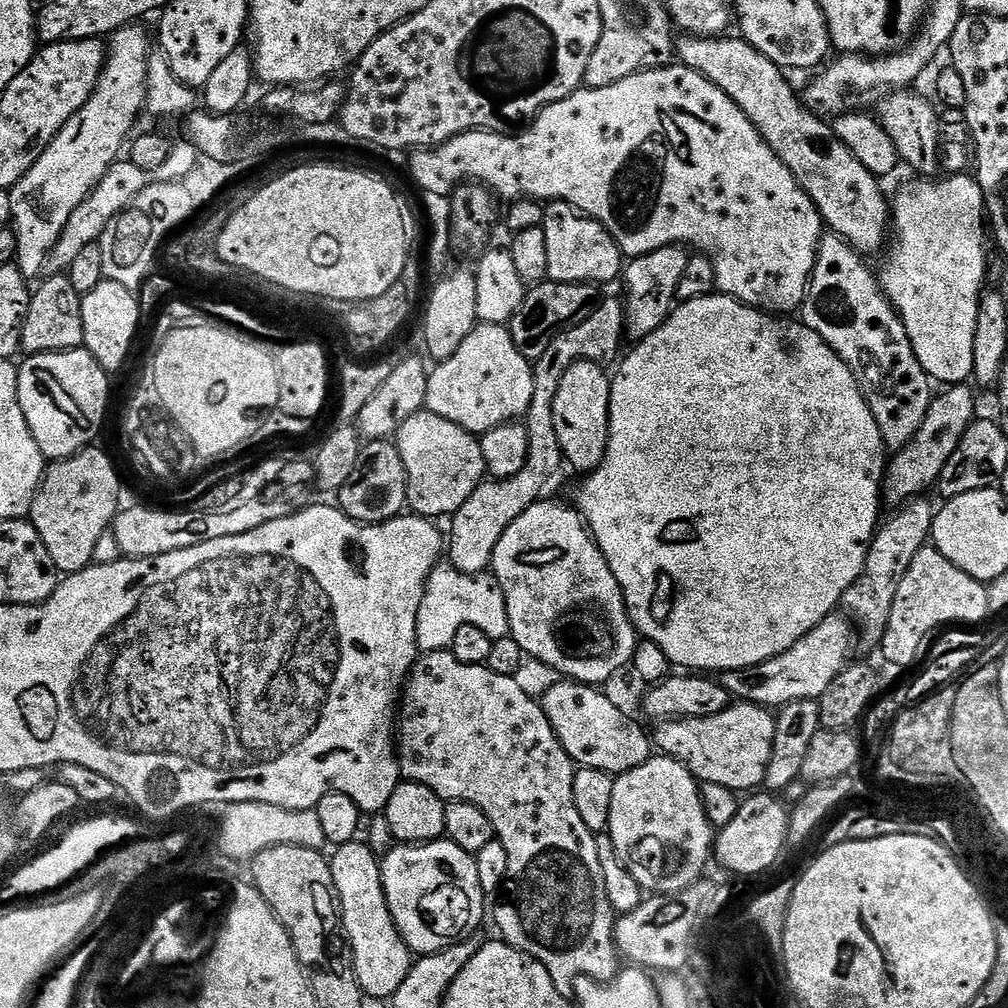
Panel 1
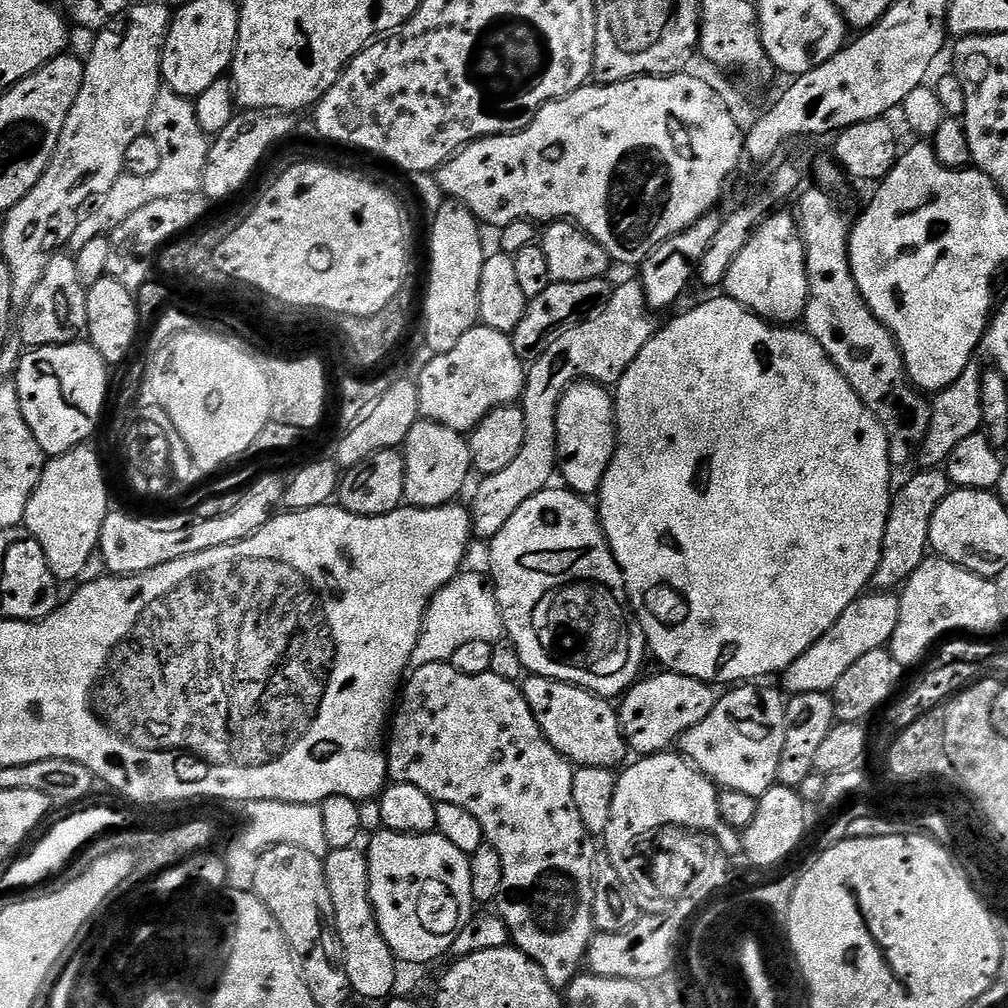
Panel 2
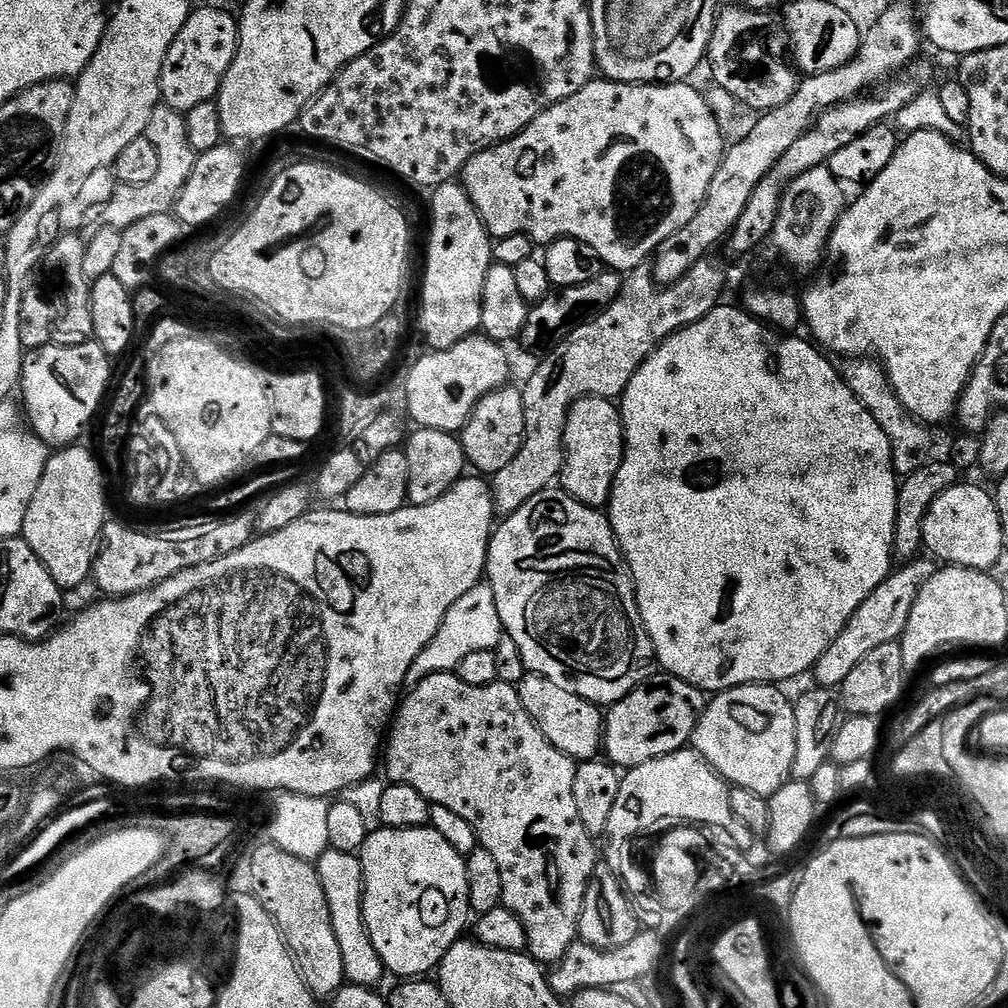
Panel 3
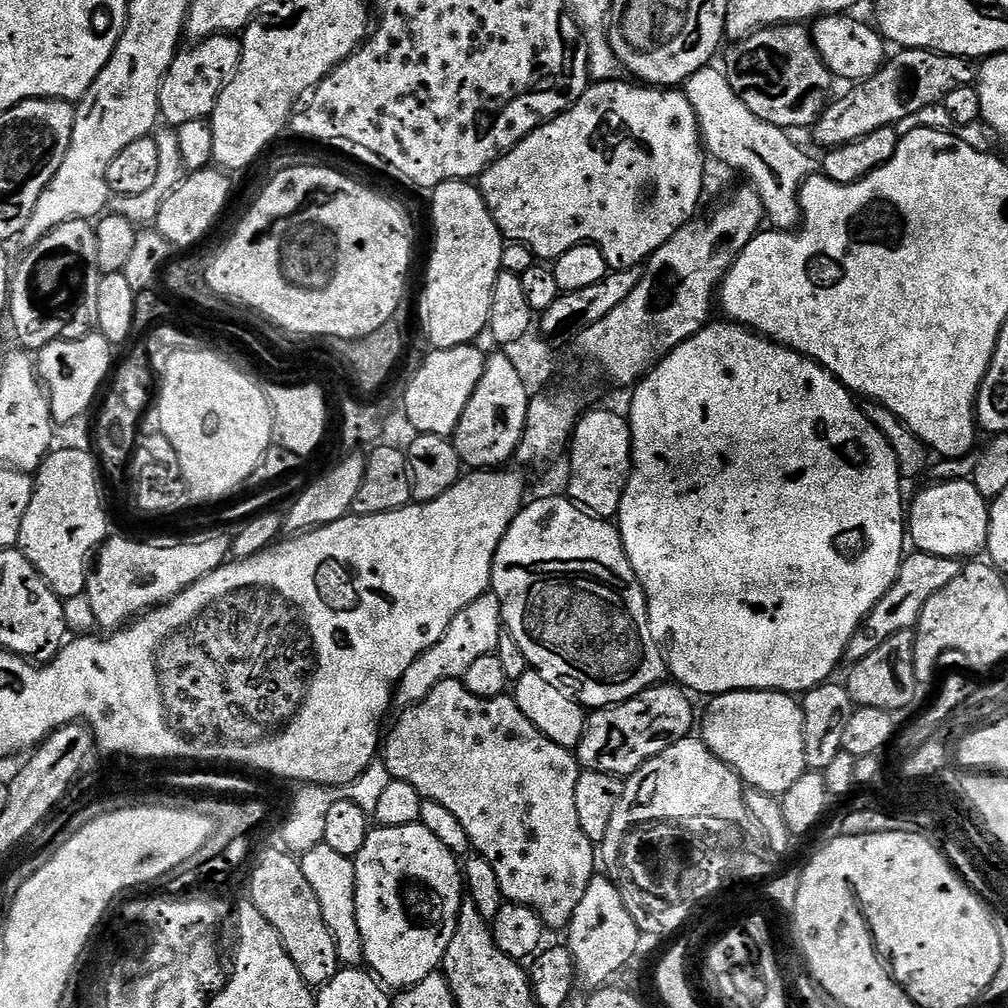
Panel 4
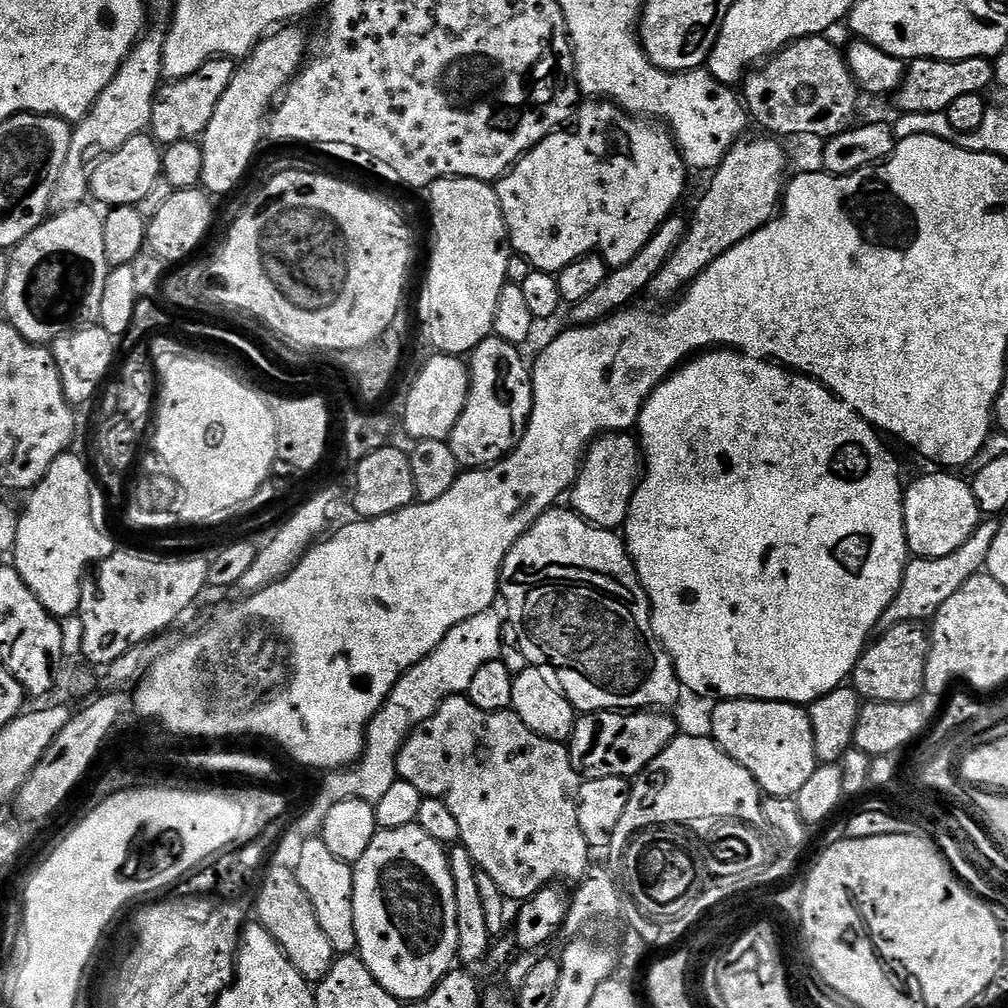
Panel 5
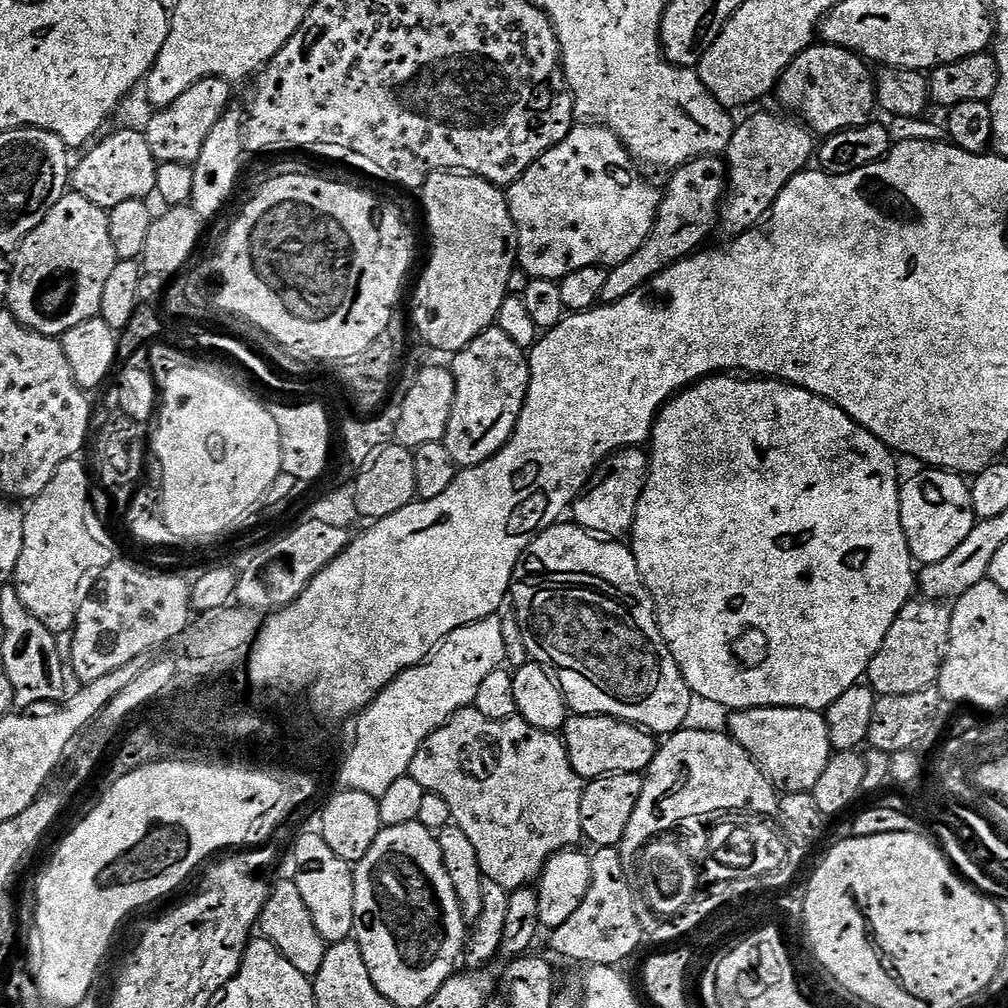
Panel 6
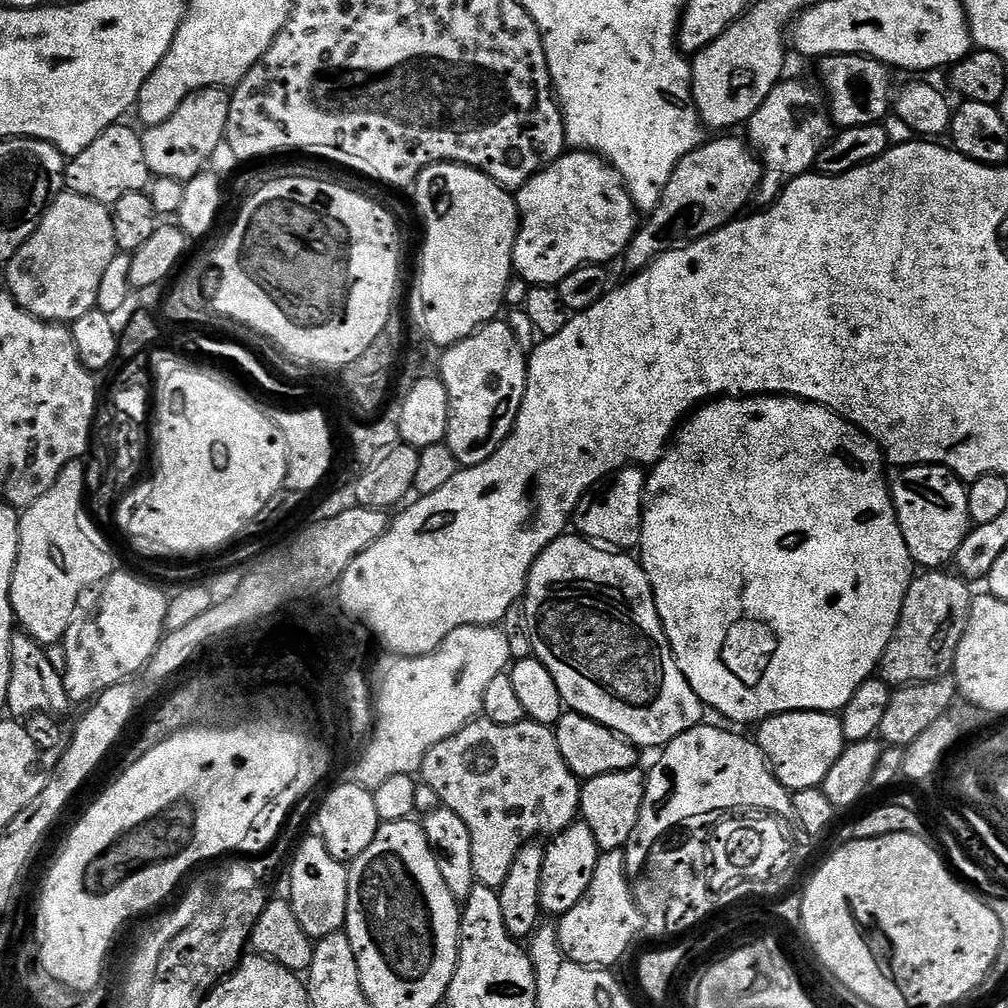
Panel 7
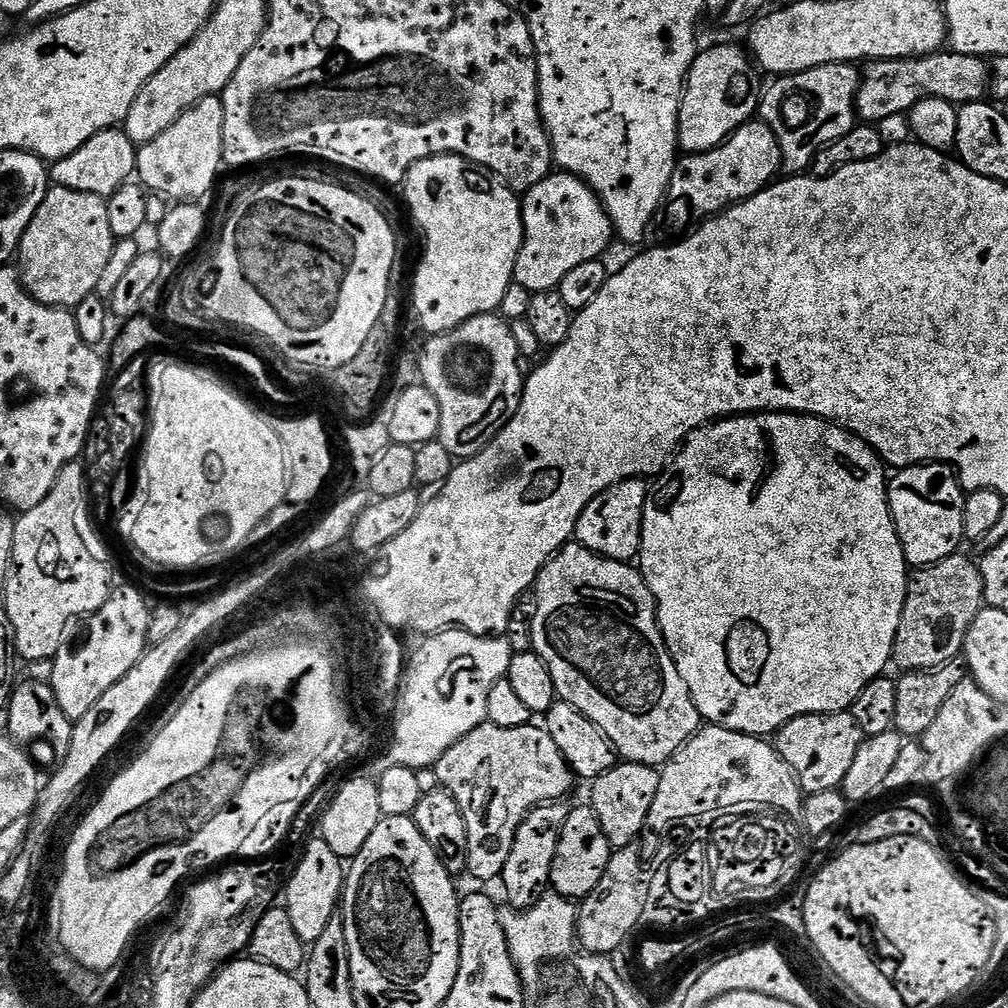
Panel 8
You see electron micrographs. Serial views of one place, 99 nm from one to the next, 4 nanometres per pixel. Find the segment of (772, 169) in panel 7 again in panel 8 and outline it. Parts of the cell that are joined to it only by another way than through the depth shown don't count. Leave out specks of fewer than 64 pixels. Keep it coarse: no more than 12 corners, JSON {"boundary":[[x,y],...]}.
{"boundary":[[861,69],[773,79],[758,116],[785,173],[857,127]]}

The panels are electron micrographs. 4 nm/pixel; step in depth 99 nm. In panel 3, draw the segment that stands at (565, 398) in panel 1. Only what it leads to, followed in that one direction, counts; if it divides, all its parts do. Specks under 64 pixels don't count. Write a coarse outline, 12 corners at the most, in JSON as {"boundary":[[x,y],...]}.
{"boundary":[[606,396],[569,410],[559,487],[607,505],[624,419]]}

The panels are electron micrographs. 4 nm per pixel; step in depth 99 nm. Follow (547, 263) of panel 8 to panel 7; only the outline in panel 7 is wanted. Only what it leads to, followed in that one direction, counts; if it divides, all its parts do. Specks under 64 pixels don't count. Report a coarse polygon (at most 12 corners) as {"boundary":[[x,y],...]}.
{"boundary":[[565,151],[515,193],[512,267],[556,286],[619,261],[638,209],[605,157]]}

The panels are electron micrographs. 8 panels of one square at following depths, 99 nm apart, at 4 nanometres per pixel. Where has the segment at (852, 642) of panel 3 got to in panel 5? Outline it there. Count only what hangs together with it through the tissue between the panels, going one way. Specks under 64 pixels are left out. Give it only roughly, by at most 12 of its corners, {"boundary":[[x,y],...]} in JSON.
{"boundary":[[988,518],[954,554],[909,559],[879,627],[935,616],[984,568]]}

